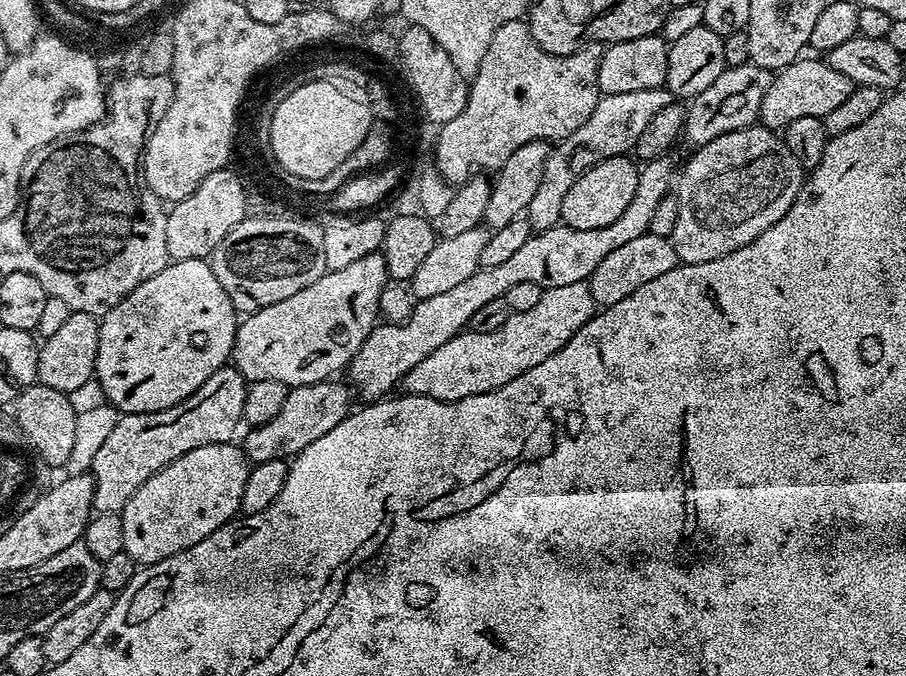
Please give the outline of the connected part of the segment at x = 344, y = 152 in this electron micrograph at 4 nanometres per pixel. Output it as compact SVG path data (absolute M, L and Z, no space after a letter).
M315 78L278 102L270 126L271 149L277 162L290 174L306 179L323 178L361 145L373 121L366 105L346 98L325 78Z

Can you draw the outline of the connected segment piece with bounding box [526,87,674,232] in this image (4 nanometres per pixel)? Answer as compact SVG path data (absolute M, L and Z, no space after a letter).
M667 88L654 90L633 90L631 94L601 95L599 102L594 106L594 114L574 130L565 140L559 141L549 151L546 158L546 170L542 174L542 182L538 182L538 190L534 198L530 198L530 206L526 219L536 232L545 232L557 227L561 223L562 198L570 191L570 186L590 166L602 162L606 158L629 155L635 149L642 129L658 114L673 103L674 97Z

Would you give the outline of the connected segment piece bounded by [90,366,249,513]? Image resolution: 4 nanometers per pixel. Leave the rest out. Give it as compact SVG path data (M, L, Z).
M235 366L218 369L190 398L157 412L130 412L121 415L118 426L102 442L90 475L94 482L92 507L96 512L123 512L126 502L150 478L172 460L198 450L198 446L230 444L237 439L236 423L244 420L244 403L249 381Z

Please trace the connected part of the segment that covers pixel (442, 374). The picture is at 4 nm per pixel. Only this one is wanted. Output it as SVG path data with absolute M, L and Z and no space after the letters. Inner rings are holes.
M570 282L570 286L545 288L542 298L531 310L509 314L506 322L498 330L460 332L450 342L438 346L434 354L429 354L404 375L402 388L413 396L429 396L435 400L461 400L474 394L486 394L514 382L518 374L546 362L550 354L562 350L586 322L596 315L598 306L594 294L585 282Z

